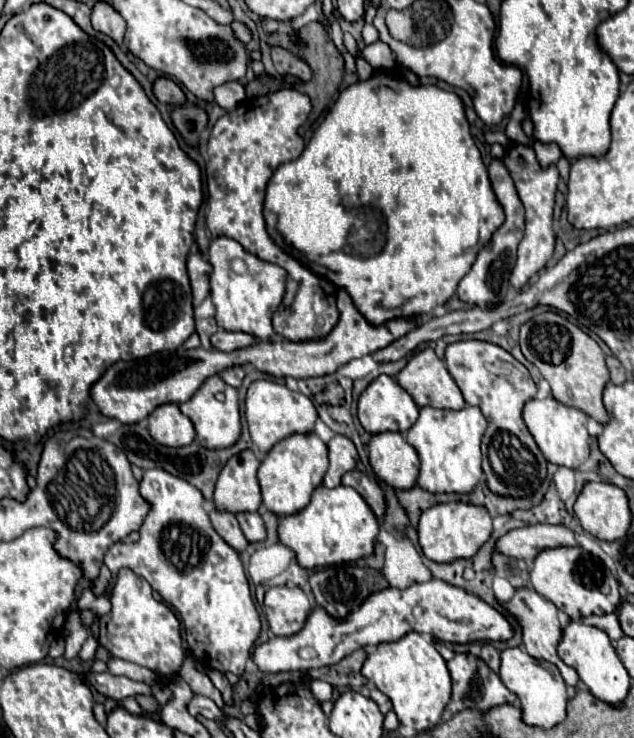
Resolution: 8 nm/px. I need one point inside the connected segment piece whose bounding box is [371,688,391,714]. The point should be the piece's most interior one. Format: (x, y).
(383, 702)

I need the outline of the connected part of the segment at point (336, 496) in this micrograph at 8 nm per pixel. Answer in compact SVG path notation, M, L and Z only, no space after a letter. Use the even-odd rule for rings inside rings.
M317 486L311 494L309 506L297 514L279 516L279 542L295 552L301 568L317 568L339 562L353 562L373 552L379 522L369 510L367 502L349 486Z

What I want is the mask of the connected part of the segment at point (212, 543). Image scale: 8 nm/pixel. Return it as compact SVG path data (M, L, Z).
M145 470L143 480L139 484L139 492L143 500L149 504L149 512L139 528L137 542L115 542L107 552L107 566L115 574L119 568L133 568L133 572L145 578L151 588L181 616L181 624L185 628L185 640L189 644L191 654L203 662L207 668L215 668L219 672L233 672L237 676L243 674L245 662L249 658L249 650L259 638L259 614L249 594L249 584L243 572L243 562L239 554L213 530L211 520L203 508L203 494L183 478L169 474L167 470Z

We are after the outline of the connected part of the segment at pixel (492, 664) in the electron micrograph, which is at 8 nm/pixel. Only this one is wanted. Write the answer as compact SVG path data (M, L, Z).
M483 644L483 650L481 650L481 658L489 664L489 668L493 668L495 672L499 670L499 652L491 646L491 644Z

